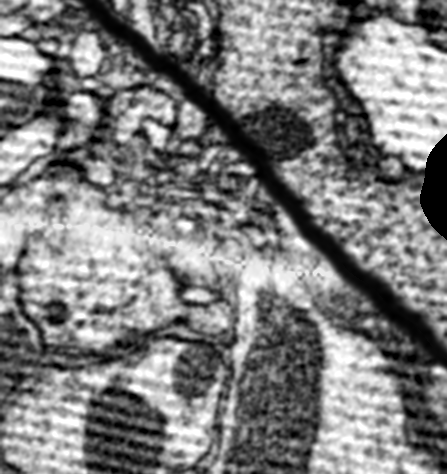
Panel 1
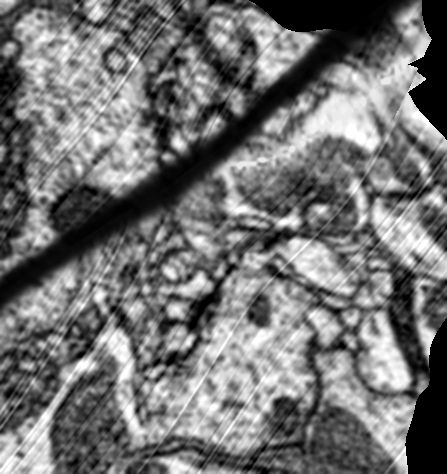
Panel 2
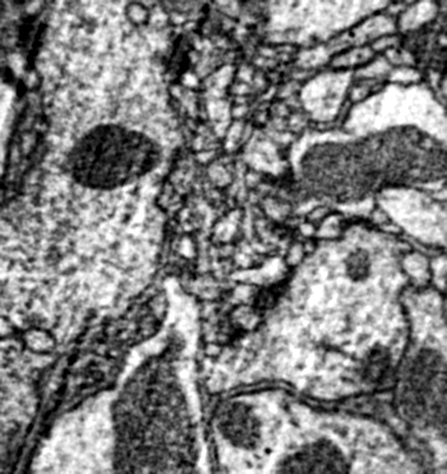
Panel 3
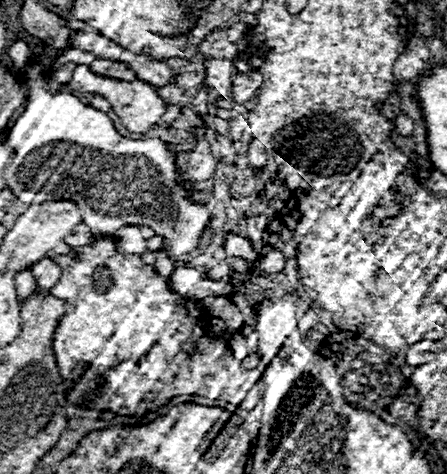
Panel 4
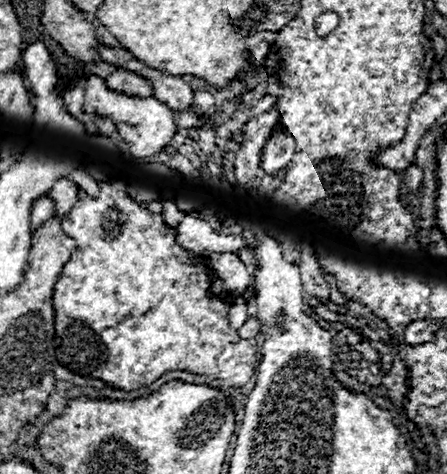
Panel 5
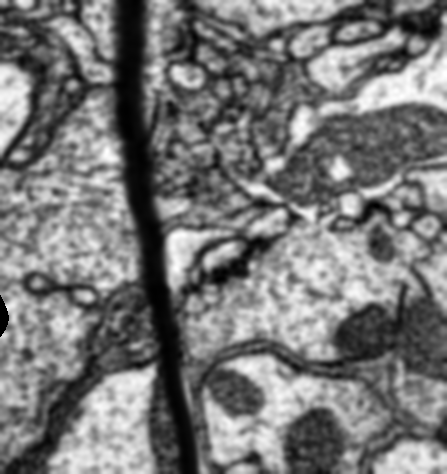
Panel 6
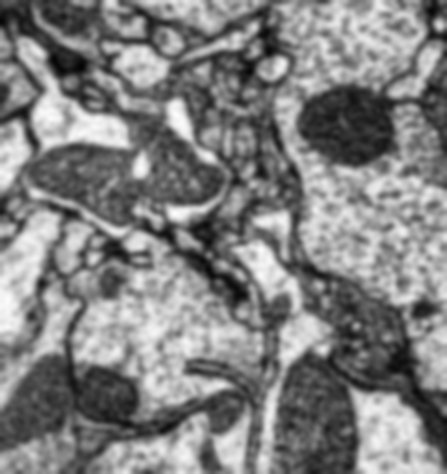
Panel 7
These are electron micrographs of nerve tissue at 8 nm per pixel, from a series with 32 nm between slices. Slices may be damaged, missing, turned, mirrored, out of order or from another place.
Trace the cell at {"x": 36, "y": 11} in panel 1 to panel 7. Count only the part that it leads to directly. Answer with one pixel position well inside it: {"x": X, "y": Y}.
{"x": 126, "y": 28}

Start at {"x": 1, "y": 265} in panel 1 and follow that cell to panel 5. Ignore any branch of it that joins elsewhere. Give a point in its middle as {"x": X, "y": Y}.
{"x": 65, "y": 195}

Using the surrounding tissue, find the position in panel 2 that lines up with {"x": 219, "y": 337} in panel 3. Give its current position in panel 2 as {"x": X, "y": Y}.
{"x": 154, "y": 359}

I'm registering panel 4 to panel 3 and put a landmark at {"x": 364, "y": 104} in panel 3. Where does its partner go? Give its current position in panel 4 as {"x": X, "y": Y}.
{"x": 96, "y": 116}

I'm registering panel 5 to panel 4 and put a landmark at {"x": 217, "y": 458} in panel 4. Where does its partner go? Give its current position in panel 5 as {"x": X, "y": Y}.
{"x": 198, "y": 440}

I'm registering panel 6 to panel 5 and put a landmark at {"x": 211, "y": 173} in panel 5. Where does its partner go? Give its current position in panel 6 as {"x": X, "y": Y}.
{"x": 264, "y": 104}

